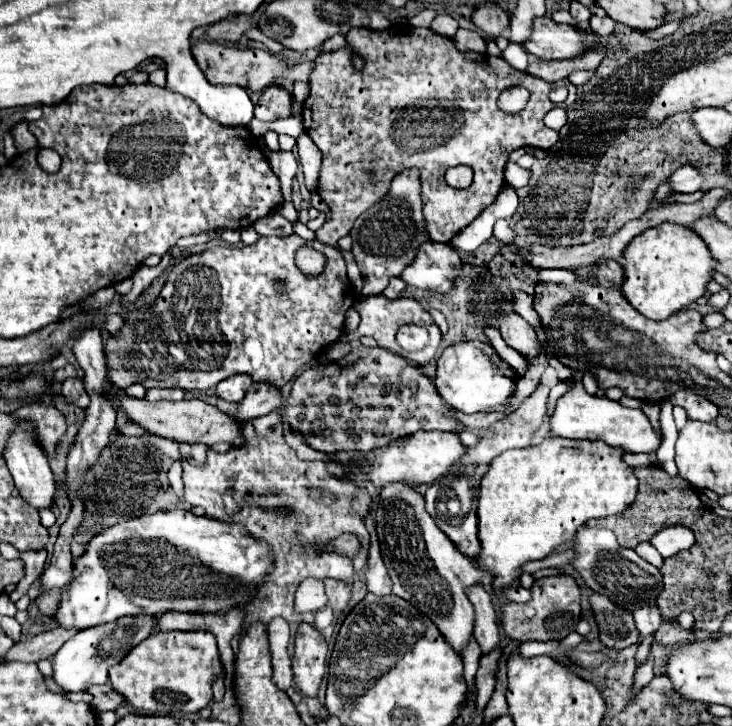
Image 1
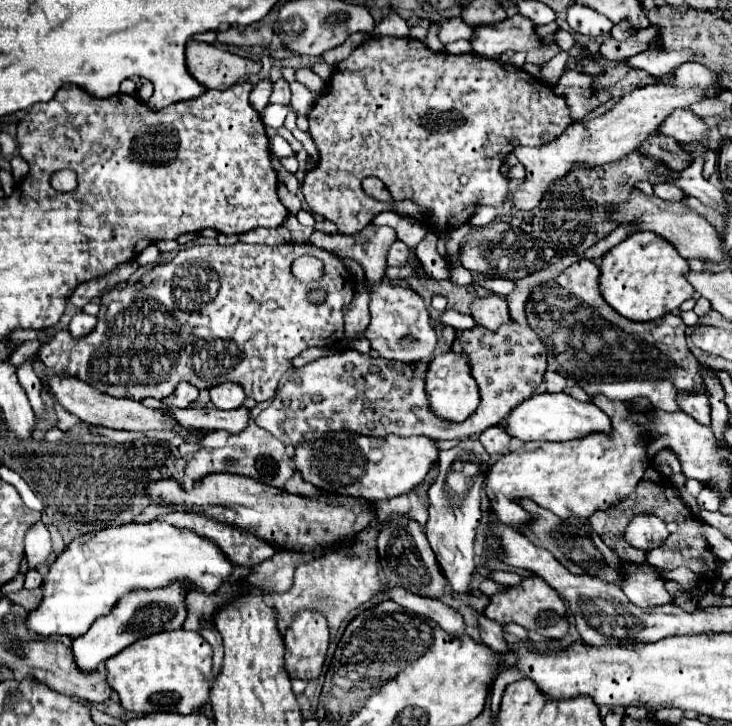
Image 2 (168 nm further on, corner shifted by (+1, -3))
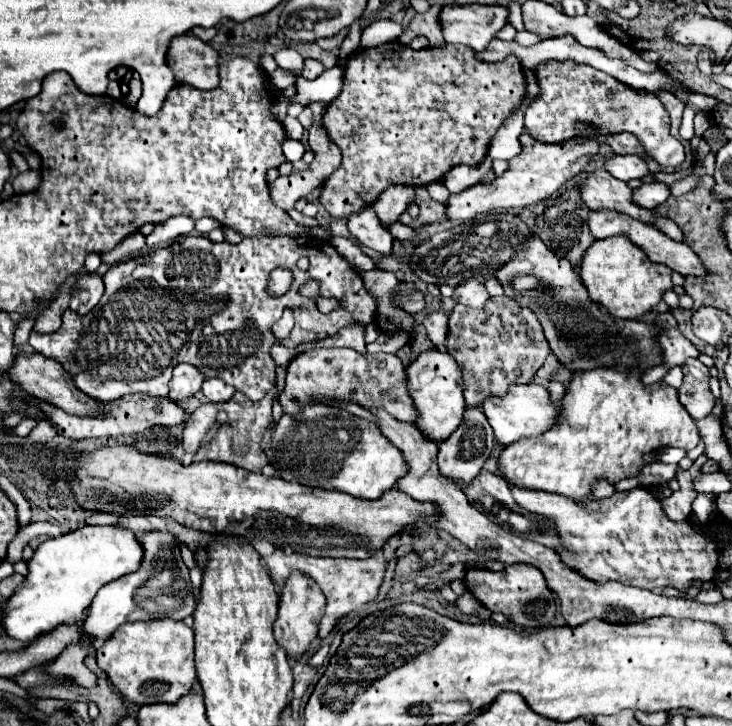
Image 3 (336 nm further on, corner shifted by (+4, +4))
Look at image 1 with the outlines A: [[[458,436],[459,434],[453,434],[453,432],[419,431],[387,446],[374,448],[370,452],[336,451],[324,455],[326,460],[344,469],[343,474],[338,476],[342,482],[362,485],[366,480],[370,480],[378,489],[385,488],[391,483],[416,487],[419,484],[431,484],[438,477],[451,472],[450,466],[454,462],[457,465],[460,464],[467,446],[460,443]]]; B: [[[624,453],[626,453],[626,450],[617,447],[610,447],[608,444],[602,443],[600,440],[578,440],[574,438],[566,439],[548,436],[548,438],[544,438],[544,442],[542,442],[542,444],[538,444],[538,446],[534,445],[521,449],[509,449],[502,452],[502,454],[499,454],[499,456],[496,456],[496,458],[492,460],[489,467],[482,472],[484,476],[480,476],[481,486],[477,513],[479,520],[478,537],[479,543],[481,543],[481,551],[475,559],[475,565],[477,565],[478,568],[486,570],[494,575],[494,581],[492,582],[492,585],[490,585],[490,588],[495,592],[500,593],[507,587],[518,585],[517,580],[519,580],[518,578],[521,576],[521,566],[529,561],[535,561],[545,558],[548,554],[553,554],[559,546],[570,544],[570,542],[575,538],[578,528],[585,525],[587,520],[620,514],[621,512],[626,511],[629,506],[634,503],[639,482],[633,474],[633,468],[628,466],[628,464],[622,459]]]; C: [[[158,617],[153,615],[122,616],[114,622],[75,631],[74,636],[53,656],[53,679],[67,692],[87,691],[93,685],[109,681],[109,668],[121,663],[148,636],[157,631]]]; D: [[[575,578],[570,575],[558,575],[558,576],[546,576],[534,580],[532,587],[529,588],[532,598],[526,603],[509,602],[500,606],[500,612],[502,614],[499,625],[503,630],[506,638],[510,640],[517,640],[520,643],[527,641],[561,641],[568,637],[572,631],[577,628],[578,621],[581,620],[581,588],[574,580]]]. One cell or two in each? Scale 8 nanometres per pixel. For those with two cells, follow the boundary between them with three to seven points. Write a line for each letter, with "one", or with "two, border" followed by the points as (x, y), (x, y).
A: one
B: one
C: one
D: one

